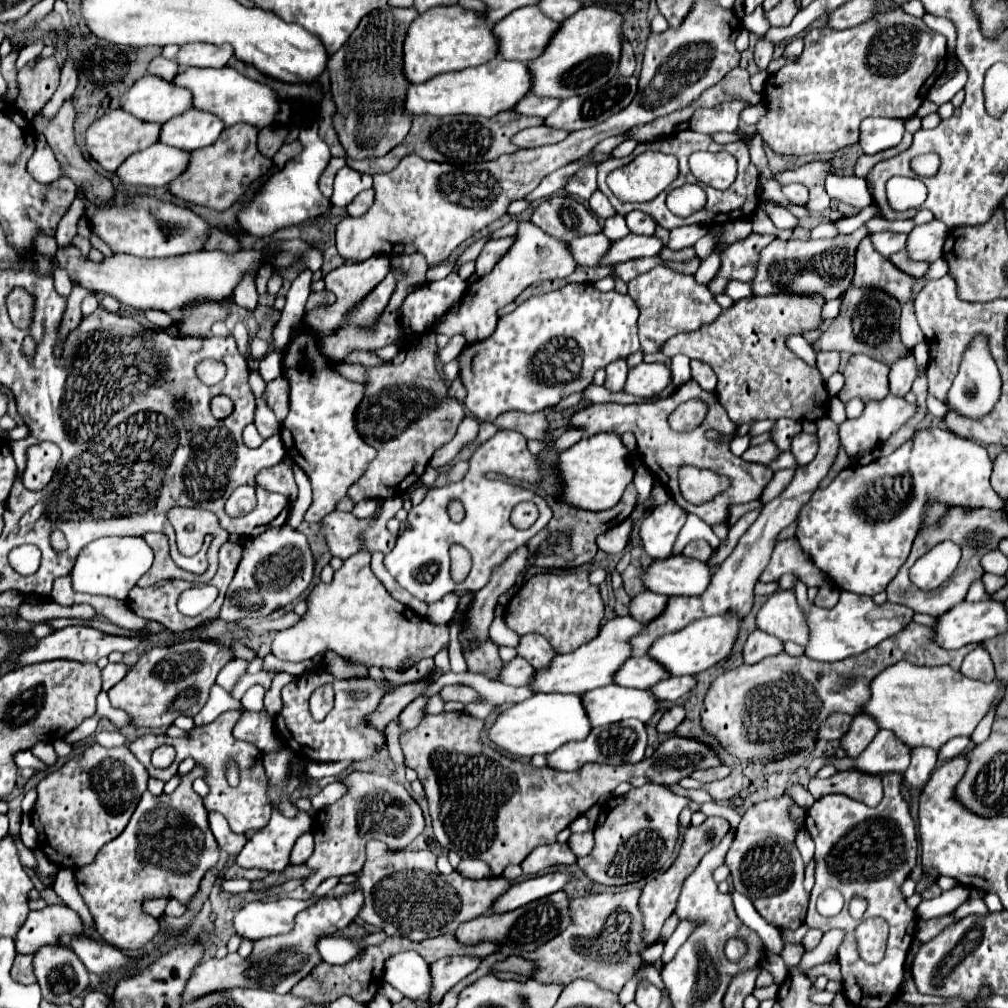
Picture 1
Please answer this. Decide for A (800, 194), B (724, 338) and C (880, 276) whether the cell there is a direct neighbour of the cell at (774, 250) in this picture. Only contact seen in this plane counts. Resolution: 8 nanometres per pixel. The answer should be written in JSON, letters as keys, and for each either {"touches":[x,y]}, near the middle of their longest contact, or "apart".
{"A":"apart","B":{"touches":[792,294]},"C":{"touches":[861,240]}}

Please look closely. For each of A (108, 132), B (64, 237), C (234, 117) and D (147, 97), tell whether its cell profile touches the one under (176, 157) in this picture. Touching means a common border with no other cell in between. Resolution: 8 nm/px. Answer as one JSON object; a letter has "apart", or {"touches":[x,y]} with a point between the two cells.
{"A":{"touches":[135,152]},"B":"apart","C":"apart","D":"apart"}

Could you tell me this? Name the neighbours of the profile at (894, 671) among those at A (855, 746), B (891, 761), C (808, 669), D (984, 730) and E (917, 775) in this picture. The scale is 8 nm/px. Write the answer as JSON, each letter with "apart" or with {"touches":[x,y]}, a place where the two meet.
{"A":{"touches":[871,718]},"B":{"touches":[896,737]},"C":{"touches":[898,662]},"D":{"touches":[983,717]},"E":{"touches":[925,746]}}

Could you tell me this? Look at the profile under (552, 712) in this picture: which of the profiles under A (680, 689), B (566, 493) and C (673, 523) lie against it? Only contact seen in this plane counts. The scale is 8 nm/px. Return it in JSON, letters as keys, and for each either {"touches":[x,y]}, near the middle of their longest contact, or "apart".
{"A":"apart","B":"apart","C":"apart"}

